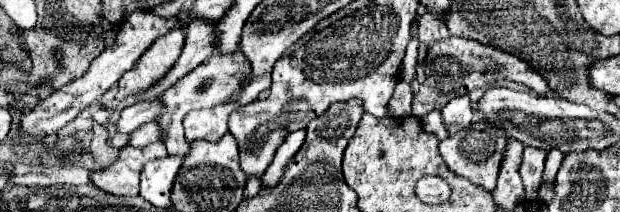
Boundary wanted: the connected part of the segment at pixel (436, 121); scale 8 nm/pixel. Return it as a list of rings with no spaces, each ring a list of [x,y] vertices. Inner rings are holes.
[[[439,110],[429,112],[429,116],[425,114],[425,118],[423,118],[421,122],[423,122],[423,126],[427,128],[427,132],[435,134],[439,140],[445,140],[445,138],[451,136],[449,130],[445,128],[445,124],[443,124],[443,118],[441,118],[441,112],[439,112]]]

